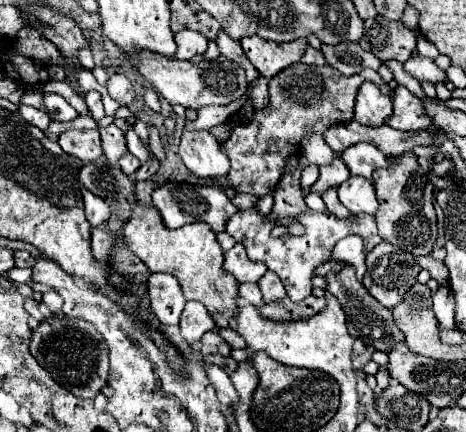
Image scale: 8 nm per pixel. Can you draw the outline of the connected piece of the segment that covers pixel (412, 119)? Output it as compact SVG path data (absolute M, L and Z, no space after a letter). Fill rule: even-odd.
M397 86L393 104L395 110L387 126L395 130L425 130L433 126L433 120L427 116L423 102L415 94L411 94L405 86Z

